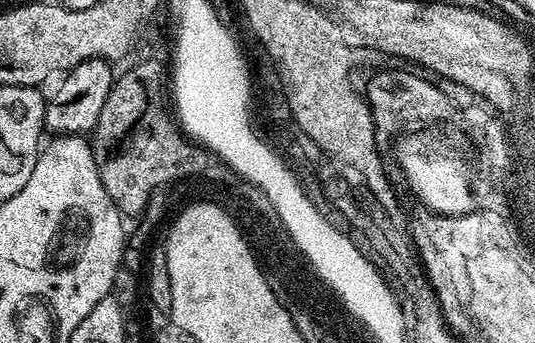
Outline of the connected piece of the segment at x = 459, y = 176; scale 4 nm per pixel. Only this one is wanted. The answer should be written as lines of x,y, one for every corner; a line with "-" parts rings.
397,138
393,157
398,159
409,183
409,190
417,202
428,210
442,215
464,215
476,211
475,184
466,172
466,163
453,147
441,147
435,143
420,143
418,139

